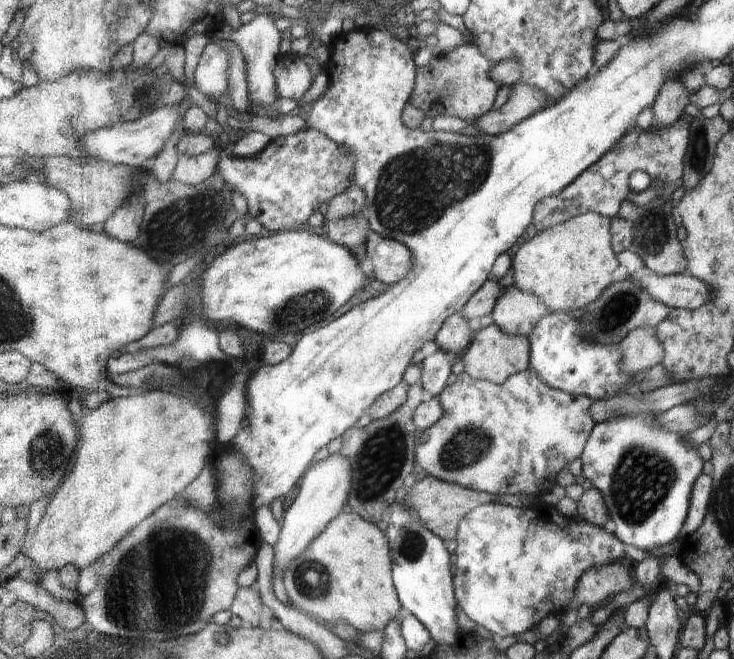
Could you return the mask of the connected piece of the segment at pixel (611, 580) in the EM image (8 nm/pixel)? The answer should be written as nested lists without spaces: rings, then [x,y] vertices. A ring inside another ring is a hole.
[[[618,562],[604,564],[602,566],[592,566],[584,572],[584,582],[580,582],[580,598],[576,598],[576,611],[581,604],[586,604],[590,609],[598,608],[604,600],[610,596],[616,596],[624,590],[630,590],[632,580],[624,566]]]

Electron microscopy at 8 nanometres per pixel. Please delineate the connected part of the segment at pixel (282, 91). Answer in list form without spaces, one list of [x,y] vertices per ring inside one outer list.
[[[280,54],[273,73],[278,99],[292,98],[303,102],[308,94],[318,88],[308,64],[300,56]]]

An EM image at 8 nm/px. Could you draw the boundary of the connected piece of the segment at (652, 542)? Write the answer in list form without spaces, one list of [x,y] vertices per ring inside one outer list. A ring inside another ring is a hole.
[[[648,410],[648,414],[626,414],[595,423],[581,458],[581,475],[603,494],[608,510],[611,510],[611,531],[623,544],[632,544],[648,551],[672,543],[672,540],[679,536],[690,510],[694,482],[702,472],[702,458],[696,454],[698,446],[691,447],[680,432],[662,430],[658,424],[654,424],[658,416],[660,412],[650,414]]]

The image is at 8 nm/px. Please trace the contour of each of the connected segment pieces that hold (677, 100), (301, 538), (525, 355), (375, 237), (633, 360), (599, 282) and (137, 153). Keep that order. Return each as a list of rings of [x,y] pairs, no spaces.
[[[680,79],[672,82],[668,88],[663,85],[659,91],[659,97],[654,102],[654,119],[651,133],[658,128],[665,128],[674,124],[685,115],[685,108],[690,104],[690,92],[684,88]]]
[[[330,454],[314,466],[311,466],[304,474],[303,481],[298,486],[298,494],[290,507],[283,511],[280,520],[280,534],[278,542],[273,547],[273,578],[282,576],[288,568],[288,564],[300,556],[310,542],[324,532],[326,524],[330,524],[333,518],[345,511],[347,508],[348,496],[352,492],[352,466],[348,464],[348,458],[344,454]]]
[[[492,323],[486,328],[481,328],[474,333],[472,342],[460,355],[464,362],[464,371],[470,378],[488,380],[496,384],[504,384],[513,374],[524,372],[530,368],[531,344],[528,337],[520,334],[509,335],[500,330],[499,326]]]
[[[368,230],[366,252],[373,266],[373,278],[379,287],[396,284],[412,268],[410,250],[400,242]]]
[[[650,328],[631,330],[619,342],[618,350],[622,352],[622,370],[634,375],[658,365],[663,361],[666,352],[663,343]]]
[[[585,212],[539,232],[512,255],[515,287],[538,296],[551,312],[569,313],[590,306],[610,284],[610,274],[618,266],[611,238],[610,218],[595,212]]]
[[[181,104],[178,106],[162,106],[154,109],[148,114],[144,114],[137,121],[124,122],[110,128],[102,128],[96,132],[90,132],[84,140],[88,152],[92,152],[93,158],[98,158],[102,162],[116,162],[133,166],[133,168],[150,171],[154,168],[156,158],[164,148],[164,144],[174,129],[180,122],[184,123],[190,108],[193,105],[184,108]]]

